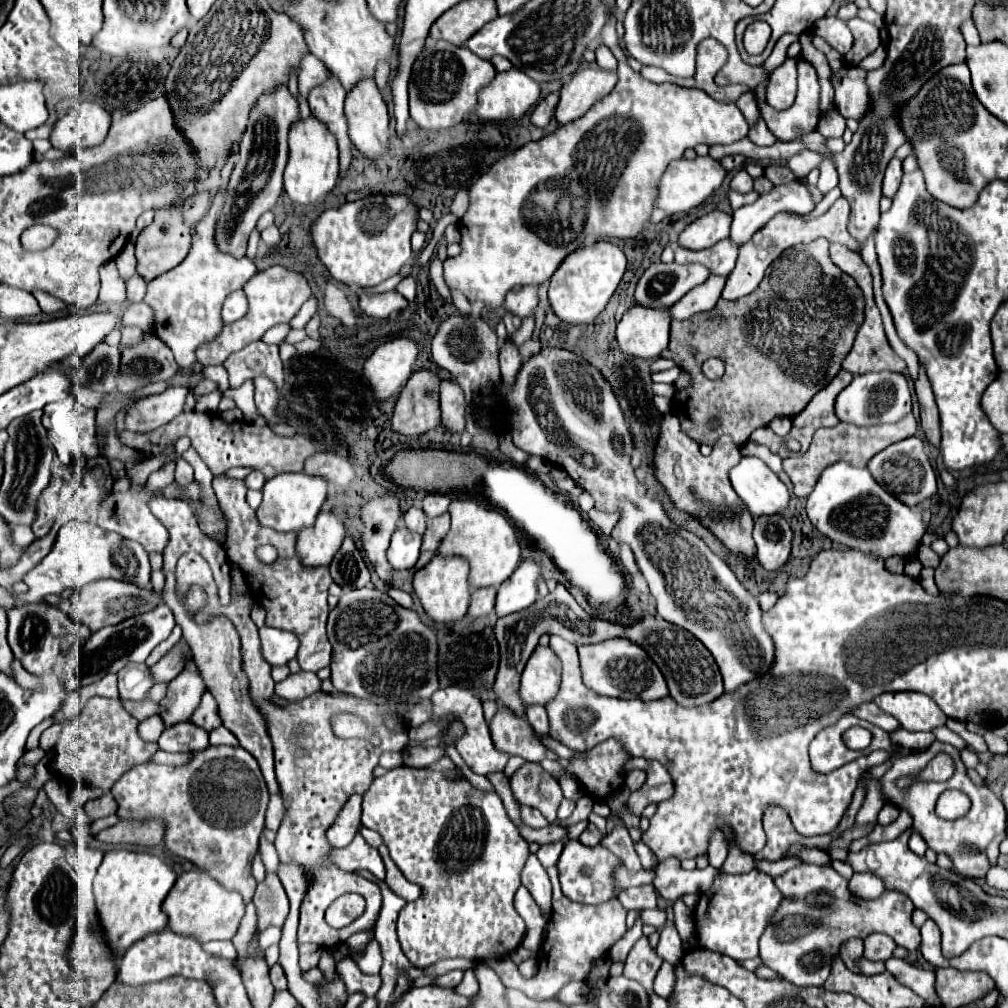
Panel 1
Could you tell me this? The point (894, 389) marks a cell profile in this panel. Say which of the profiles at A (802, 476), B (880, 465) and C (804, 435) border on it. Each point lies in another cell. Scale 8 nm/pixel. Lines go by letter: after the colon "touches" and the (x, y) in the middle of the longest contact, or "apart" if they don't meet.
A: touches (874, 425)
B: apart
C: touches (836, 398)

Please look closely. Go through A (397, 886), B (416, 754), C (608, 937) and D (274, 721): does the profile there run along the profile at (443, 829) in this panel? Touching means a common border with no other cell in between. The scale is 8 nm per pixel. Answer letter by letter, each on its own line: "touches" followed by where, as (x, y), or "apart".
A: touches (402, 874)
B: touches (415, 767)
C: touches (496, 954)
D: touches (369, 786)

